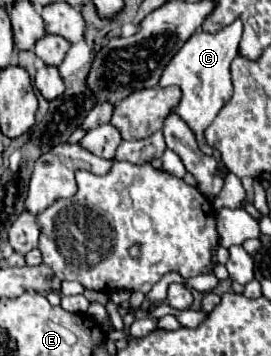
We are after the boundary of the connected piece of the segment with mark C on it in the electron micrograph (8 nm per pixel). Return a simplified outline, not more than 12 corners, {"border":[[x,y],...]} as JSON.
{"border":[[239,18],[197,30],[165,66],[159,86],[179,86],[175,114],[208,156],[205,130],[233,94]]}

